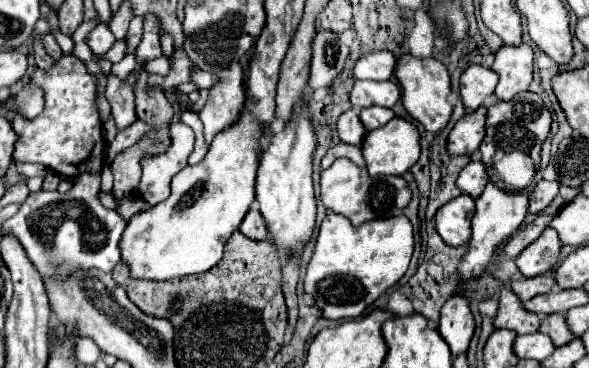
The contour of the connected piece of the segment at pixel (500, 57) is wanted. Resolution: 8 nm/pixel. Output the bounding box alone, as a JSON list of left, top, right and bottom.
[492,45,534,101]

